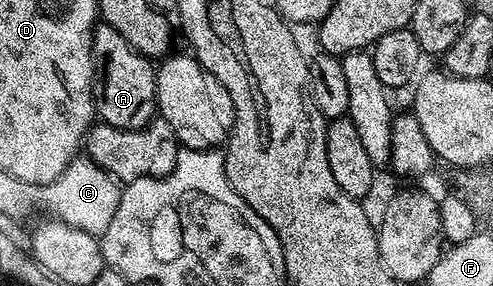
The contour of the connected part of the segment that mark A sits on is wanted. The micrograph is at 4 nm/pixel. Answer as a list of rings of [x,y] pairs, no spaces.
[[[106,24],[95,27],[93,36],[93,60],[95,61],[95,113],[106,125],[118,130],[141,130],[146,128],[156,117],[157,84],[155,83],[156,67],[152,59],[137,52],[117,32],[117,28]]]

